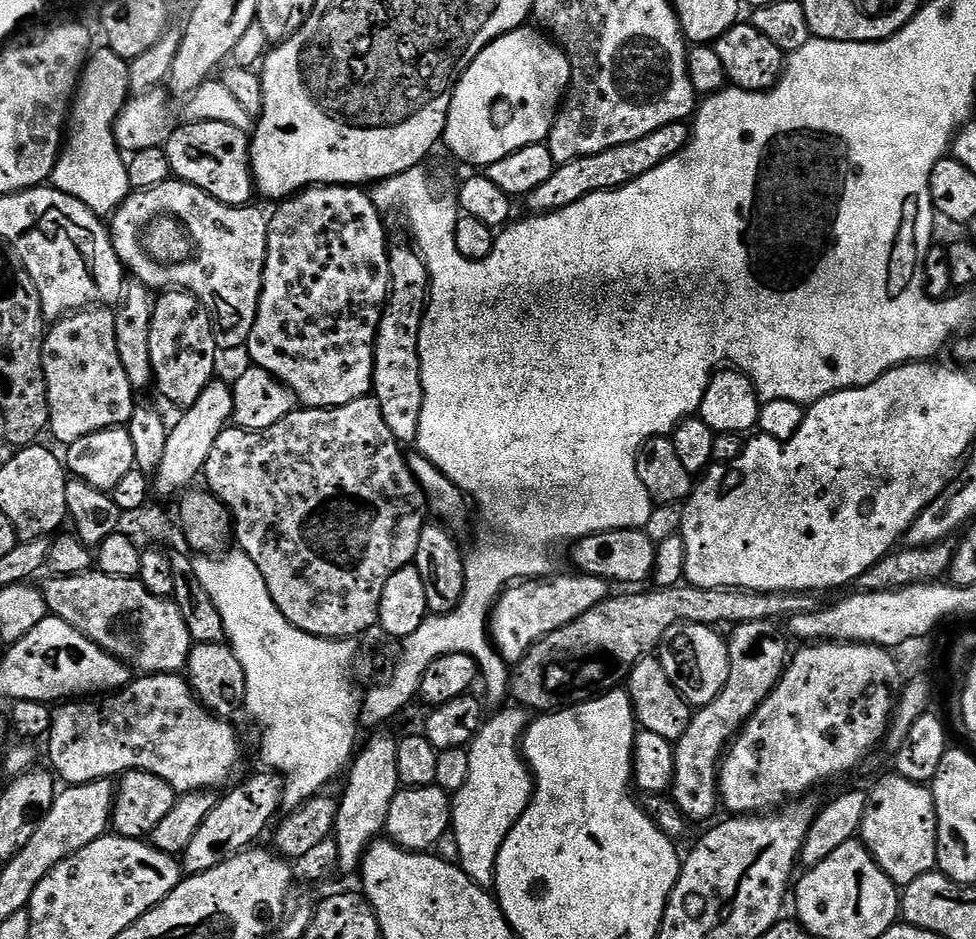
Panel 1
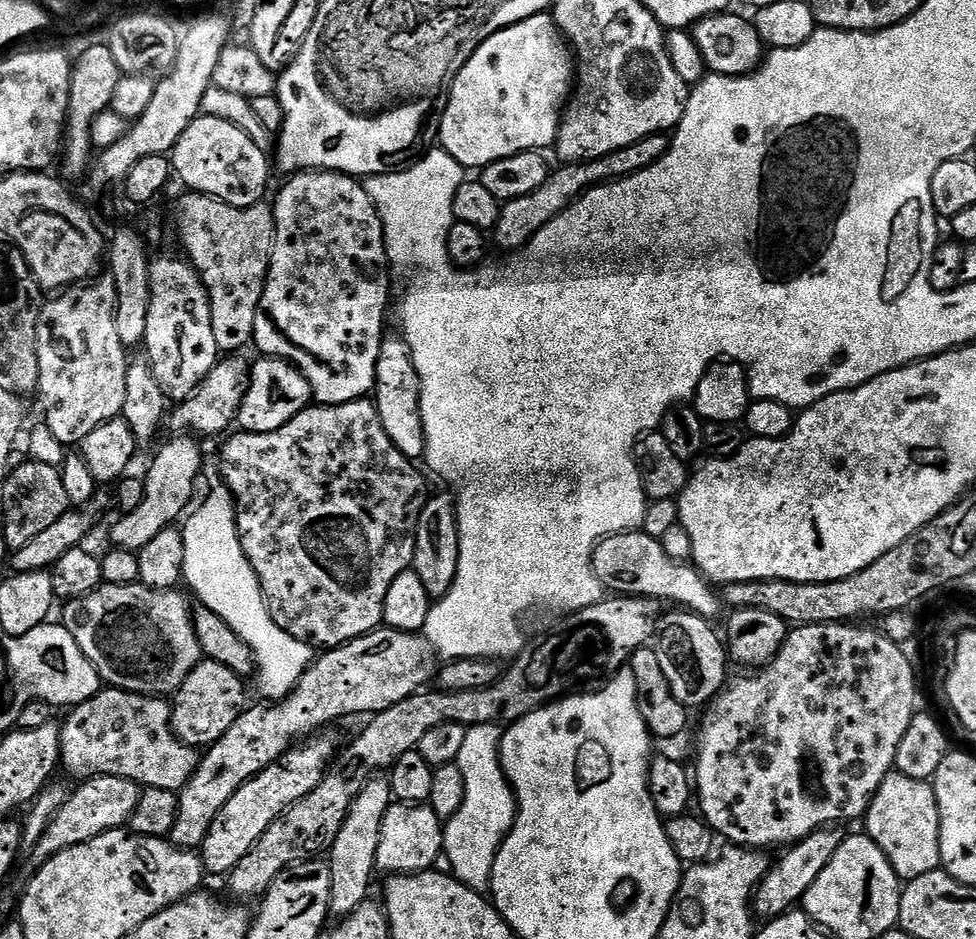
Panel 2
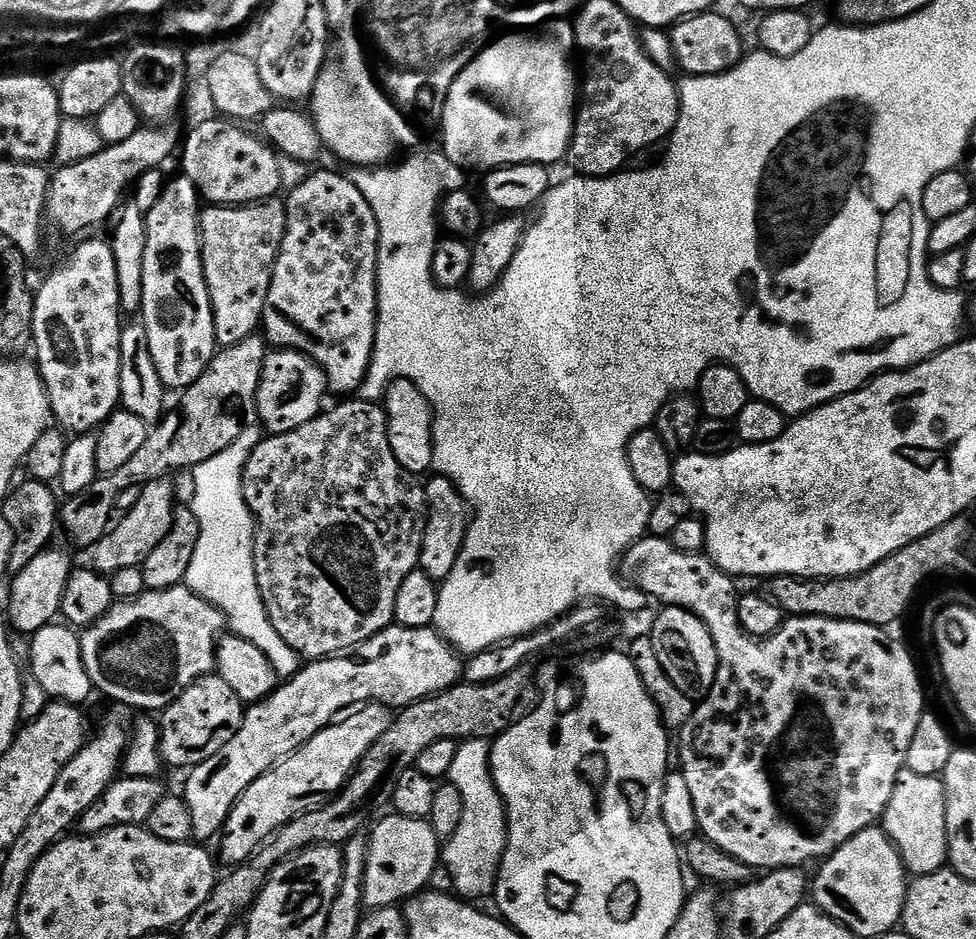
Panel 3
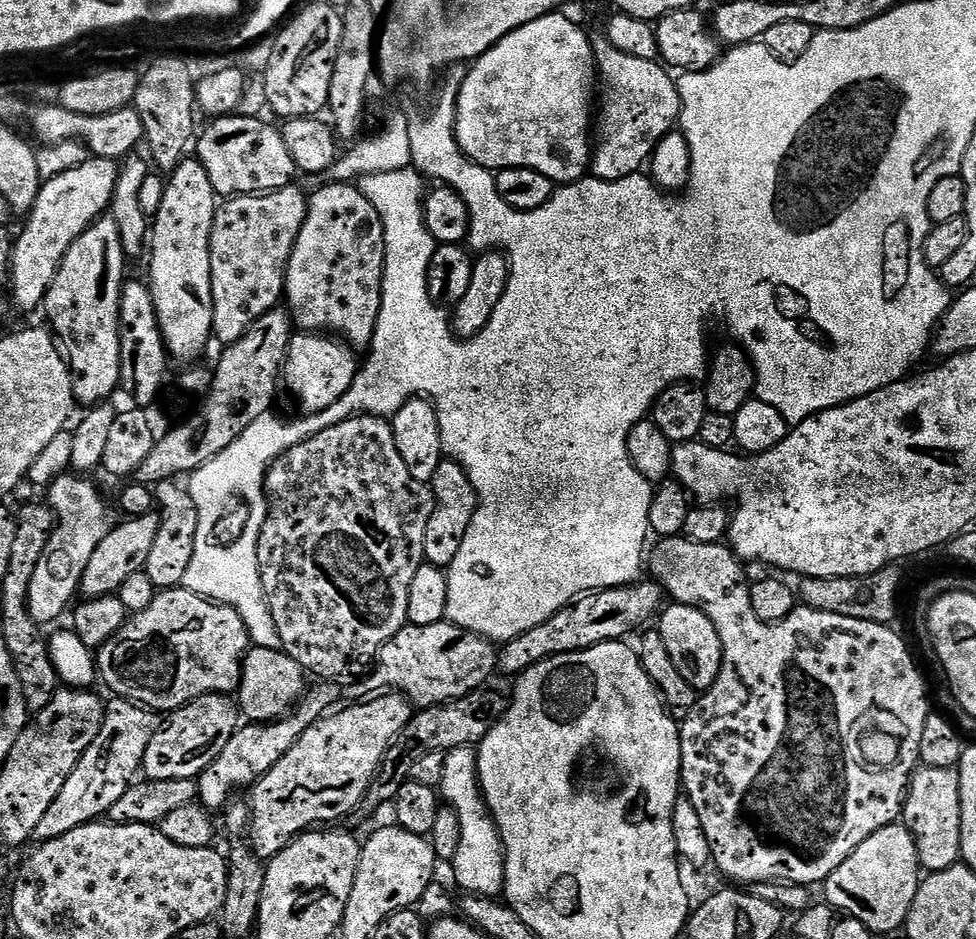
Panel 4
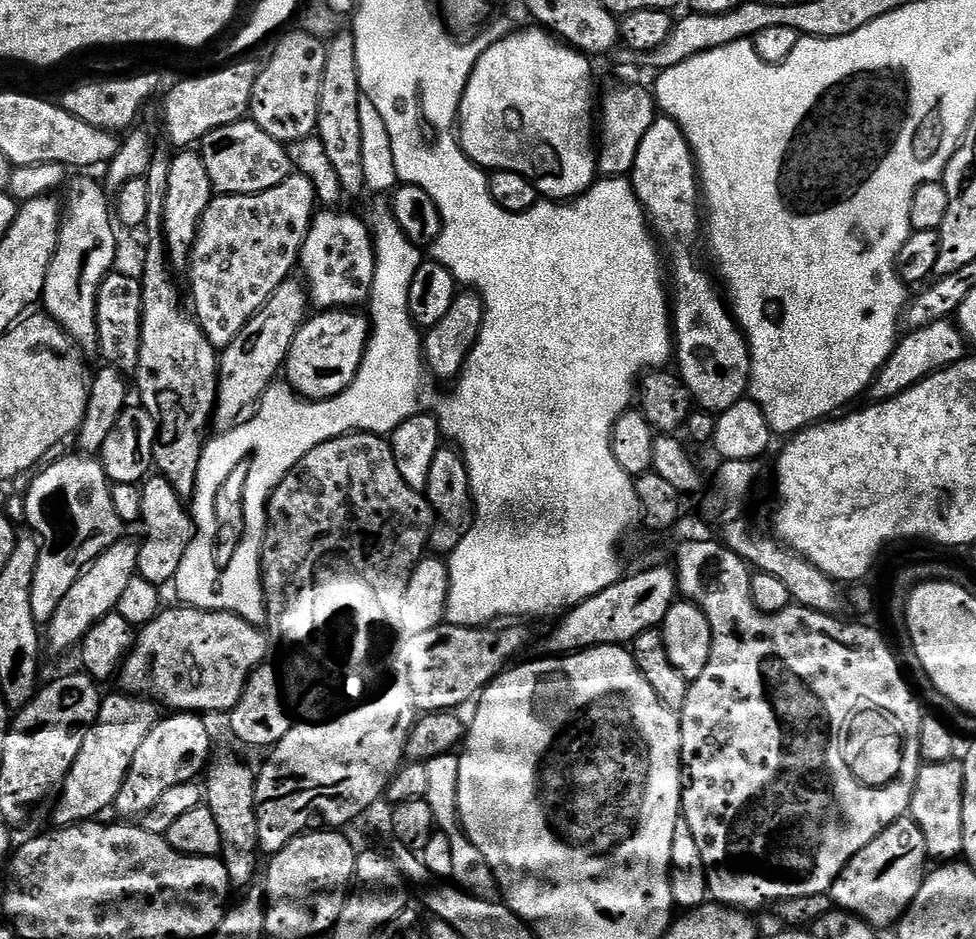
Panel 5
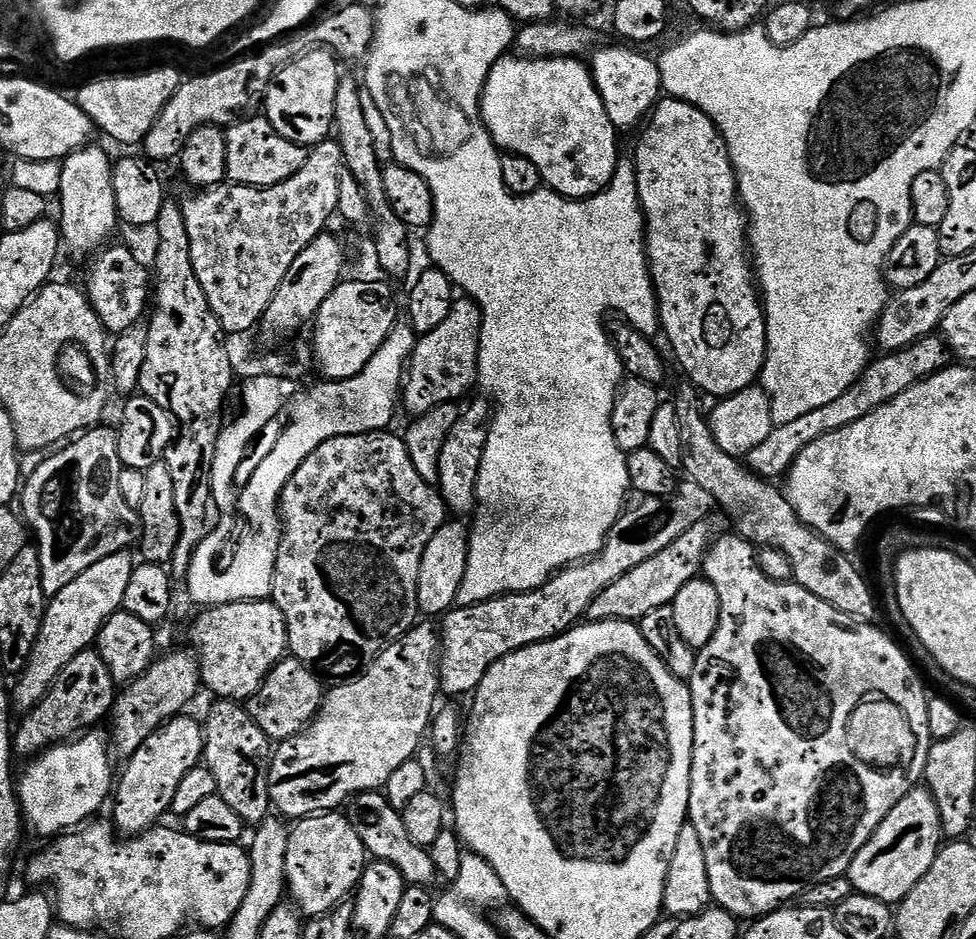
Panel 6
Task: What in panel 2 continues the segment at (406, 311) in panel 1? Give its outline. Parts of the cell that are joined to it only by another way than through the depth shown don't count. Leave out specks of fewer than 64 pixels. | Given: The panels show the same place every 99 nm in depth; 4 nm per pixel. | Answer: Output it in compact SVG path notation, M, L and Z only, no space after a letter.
M385 339L383 346L380 347L374 403L378 410L378 418L382 418L382 426L386 429L386 434L390 434L390 442L394 442L398 450L402 450L407 460L419 461L424 455L426 446L424 419L420 413L420 379L418 370L414 370L410 350L403 339Z

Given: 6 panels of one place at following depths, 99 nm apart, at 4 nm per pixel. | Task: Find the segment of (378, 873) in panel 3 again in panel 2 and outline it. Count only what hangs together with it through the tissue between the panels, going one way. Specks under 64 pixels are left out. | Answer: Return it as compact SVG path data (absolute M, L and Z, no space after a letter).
M394 802L382 818L382 838L378 838L378 858L376 867L384 874L410 876L413 872L426 872L433 867L436 859L441 859L444 850L444 824L428 804L402 804Z

